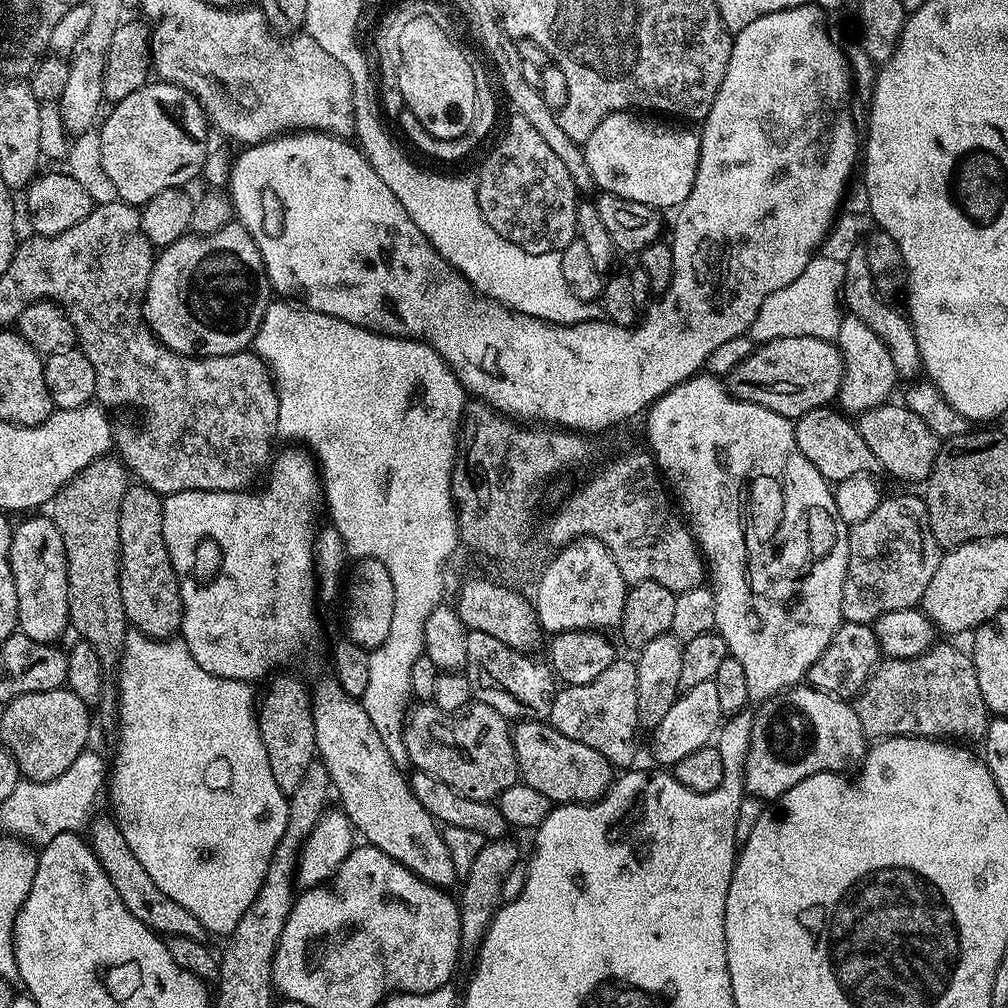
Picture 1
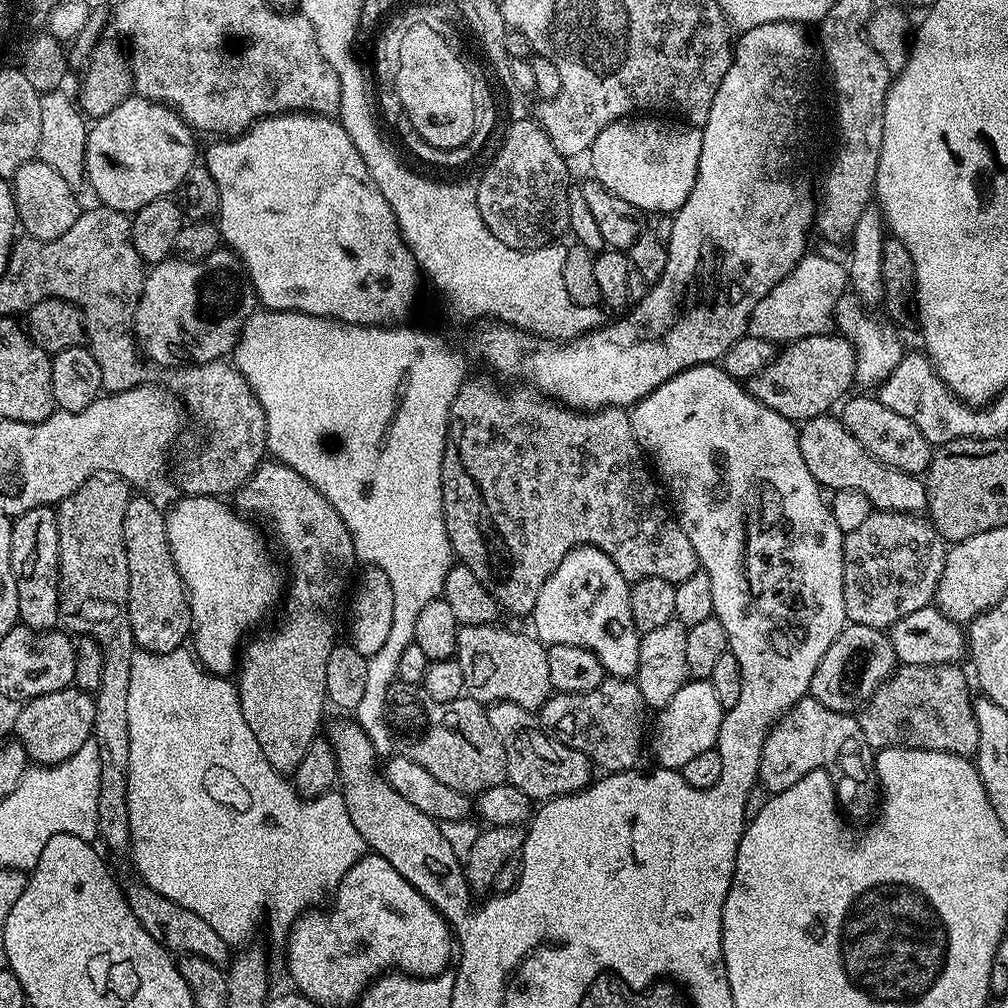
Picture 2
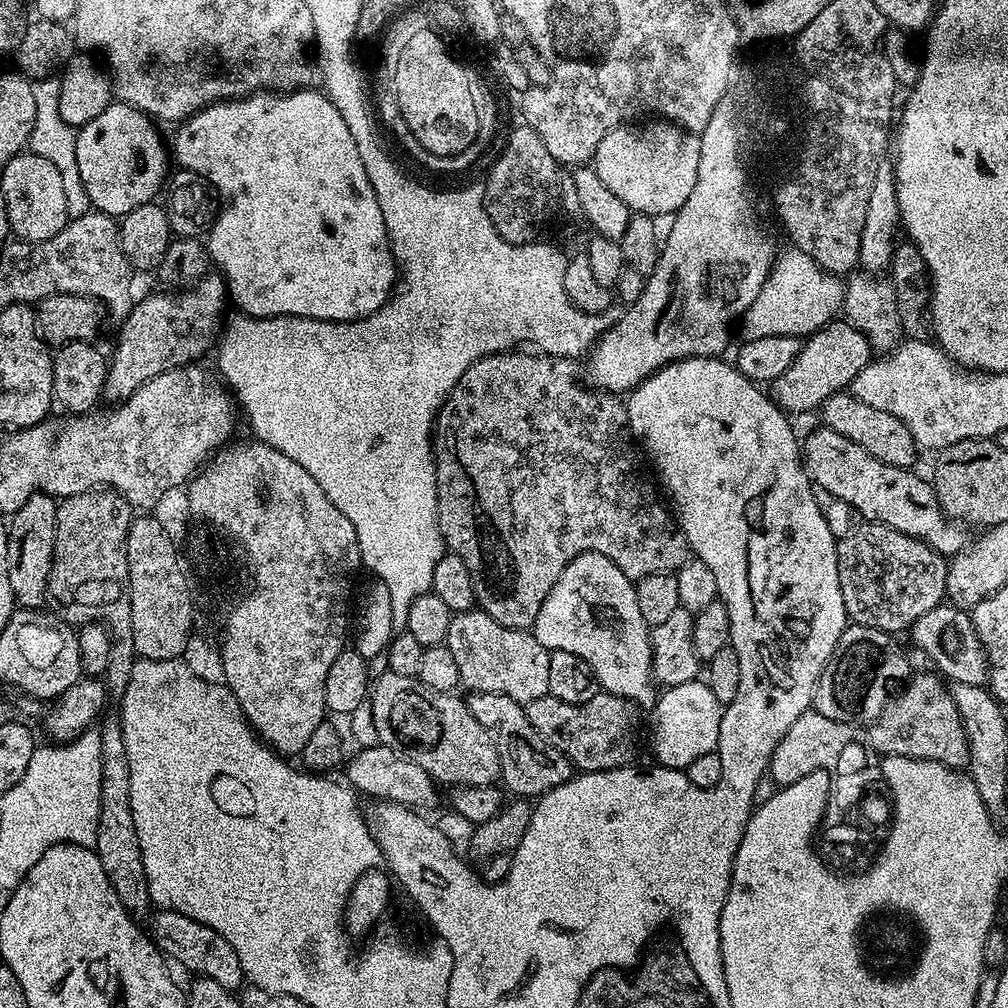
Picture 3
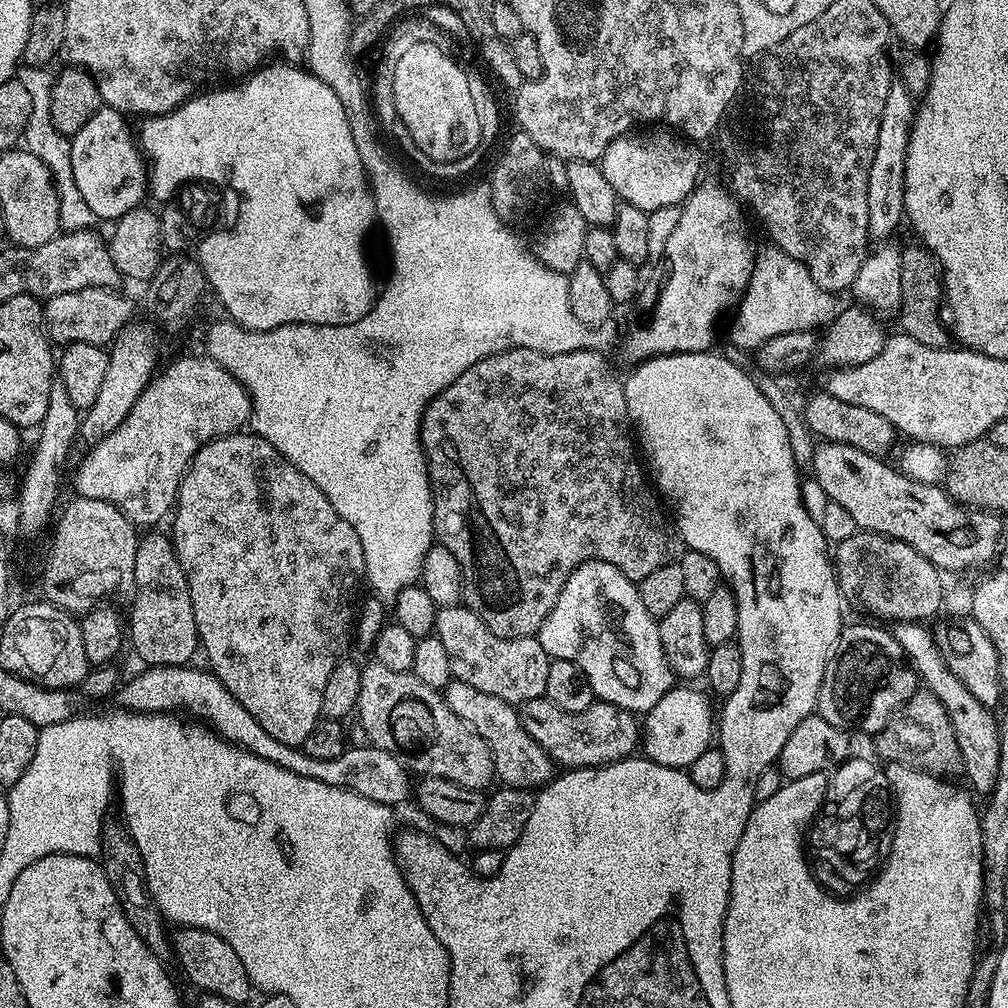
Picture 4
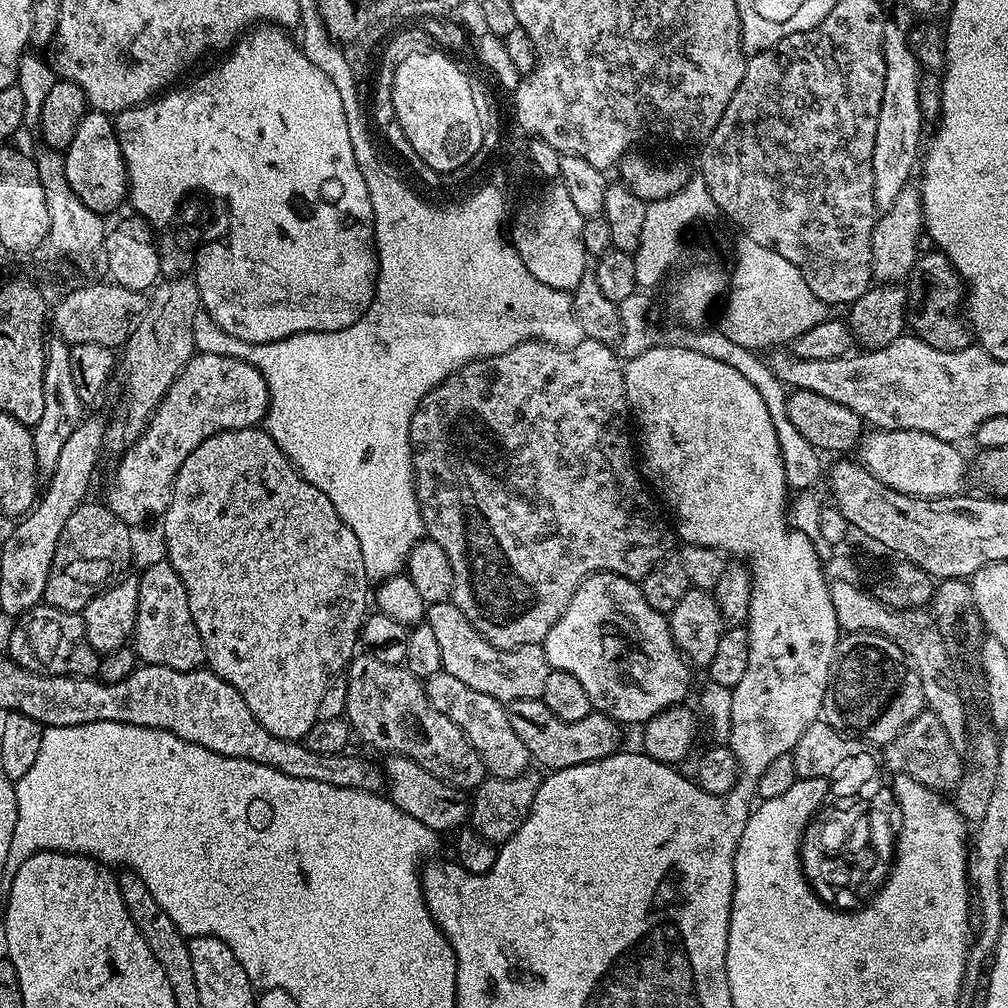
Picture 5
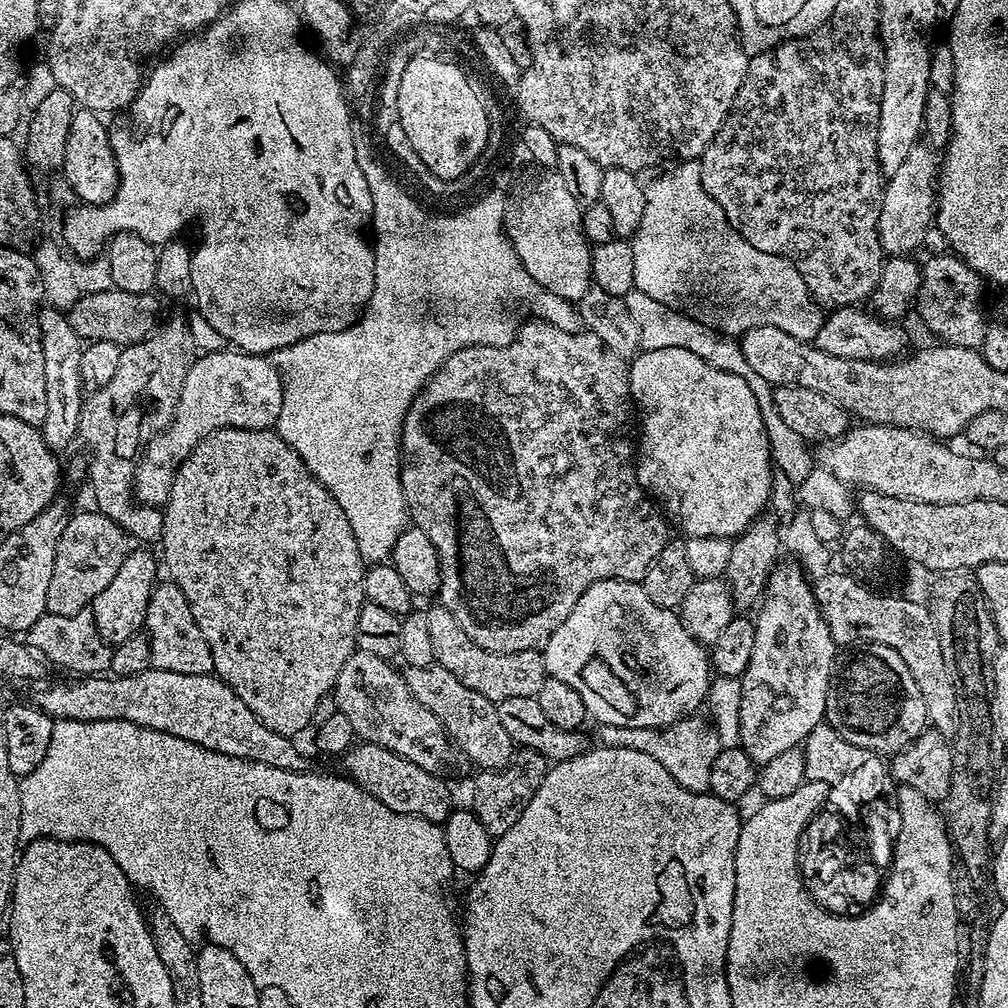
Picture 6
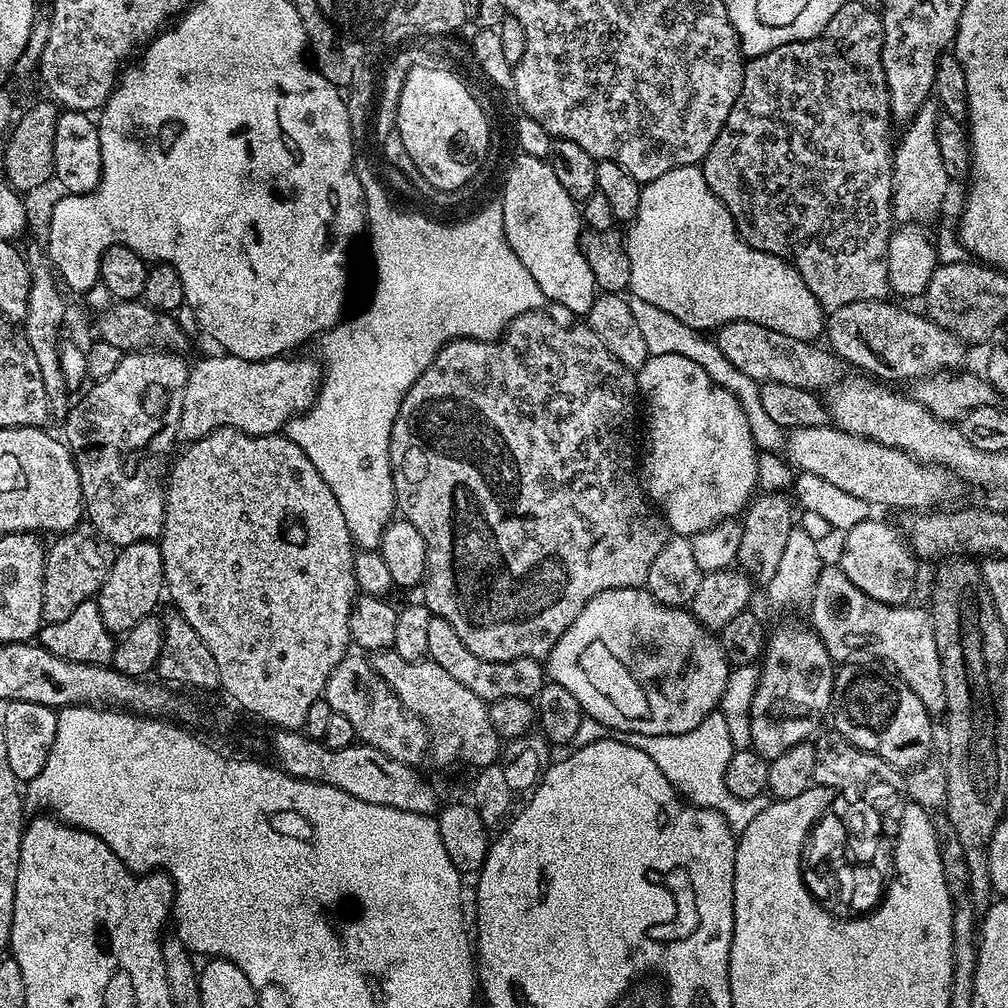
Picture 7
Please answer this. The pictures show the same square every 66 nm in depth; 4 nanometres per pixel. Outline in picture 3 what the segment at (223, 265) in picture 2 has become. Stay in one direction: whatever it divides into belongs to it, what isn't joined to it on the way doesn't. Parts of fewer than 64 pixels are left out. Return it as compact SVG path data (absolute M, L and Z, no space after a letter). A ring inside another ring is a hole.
M223 275L203 276L191 288L175 294L168 290L159 291L145 300L137 299L132 305L132 313L119 325L120 341L116 344L116 353L110 356L108 377L104 383L105 401L119 402L130 398L130 394L150 378L171 368L186 368L199 361L199 356L206 355L208 351L211 353L217 347L225 319L224 303L230 300Z

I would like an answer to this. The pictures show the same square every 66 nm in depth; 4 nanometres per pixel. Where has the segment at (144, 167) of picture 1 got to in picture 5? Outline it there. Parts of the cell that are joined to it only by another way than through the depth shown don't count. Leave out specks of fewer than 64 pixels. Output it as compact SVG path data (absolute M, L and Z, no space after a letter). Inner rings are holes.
M95 110L85 111L84 116L80 120L78 130L74 134L74 138L68 143L68 147L63 153L63 159L66 178L70 186L89 210L107 214L107 212L114 211L123 200L125 203L129 199L128 168L124 164L124 155L120 149L119 141L116 140L114 120L109 113L97 112Z

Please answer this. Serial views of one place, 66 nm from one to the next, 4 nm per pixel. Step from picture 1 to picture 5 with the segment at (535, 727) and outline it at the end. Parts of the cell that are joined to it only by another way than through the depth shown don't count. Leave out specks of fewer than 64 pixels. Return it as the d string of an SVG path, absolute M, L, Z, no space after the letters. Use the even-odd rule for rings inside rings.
M444 671L427 677L423 686L434 710L446 714L450 722L464 731L464 737L474 746L489 777L514 778L529 771L530 757L526 746L522 746L522 738L514 734L514 726L510 726L508 721L508 709L501 701L490 698L490 694L478 694L478 690L470 690L466 682L458 682L454 674Z

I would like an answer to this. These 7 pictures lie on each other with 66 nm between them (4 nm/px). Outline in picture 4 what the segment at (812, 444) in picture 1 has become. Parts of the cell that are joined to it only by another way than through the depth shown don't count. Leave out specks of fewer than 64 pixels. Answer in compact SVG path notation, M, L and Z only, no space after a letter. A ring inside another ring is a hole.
M820 442L816 444L816 452L812 456L810 471L816 475L822 491L833 504L842 506L856 523L857 529L865 532L877 532L883 536L894 538L898 542L906 542L906 546L914 546L922 558L926 558L941 573L964 572L974 568L986 560L992 560L1000 548L1000 539L1004 536L1004 524L999 515L986 512L982 508L965 508L957 504L943 487L934 484L923 484L912 480L895 467L883 464L878 456L858 450L854 446L846 446L838 442Z

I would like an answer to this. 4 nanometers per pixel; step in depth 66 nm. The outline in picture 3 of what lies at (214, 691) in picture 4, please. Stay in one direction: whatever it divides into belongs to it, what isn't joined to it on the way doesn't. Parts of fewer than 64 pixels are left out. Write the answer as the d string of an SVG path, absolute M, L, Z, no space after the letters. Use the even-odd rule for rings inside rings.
M376 742L373 745L373 748L362 749L353 760L351 757L346 764L349 780L347 783L361 797L372 796L373 801L387 800L390 804L401 804L417 810L428 810L424 808L434 807L439 800L441 803L442 796L436 793L437 781L433 780L430 774L426 774L422 766L410 762L404 756L399 756L385 744Z

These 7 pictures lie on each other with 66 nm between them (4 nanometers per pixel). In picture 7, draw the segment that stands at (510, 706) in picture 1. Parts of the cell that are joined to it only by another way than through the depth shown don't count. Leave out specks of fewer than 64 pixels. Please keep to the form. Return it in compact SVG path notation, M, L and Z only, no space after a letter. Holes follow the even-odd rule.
M433 616L430 618L428 636L427 659L438 662L454 682L462 682L466 690L471 690L473 694L478 694L486 702L497 700L498 698L522 698L531 701L542 690L546 683L546 668L543 663L534 658L514 658L513 660L503 660L502 662L490 662L470 654L466 646L454 634L450 622L446 622L444 616Z

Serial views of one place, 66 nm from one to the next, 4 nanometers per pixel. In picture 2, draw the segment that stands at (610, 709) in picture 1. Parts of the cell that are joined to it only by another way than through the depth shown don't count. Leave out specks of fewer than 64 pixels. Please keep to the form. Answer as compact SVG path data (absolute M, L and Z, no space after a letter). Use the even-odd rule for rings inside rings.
M605 678L597 688L586 694L566 694L556 692L538 710L538 724L543 731L561 740L566 746L586 754L597 769L605 773L627 772L635 769L640 760L640 747L646 744L646 728L644 732L644 712L646 705L638 690L635 679Z

